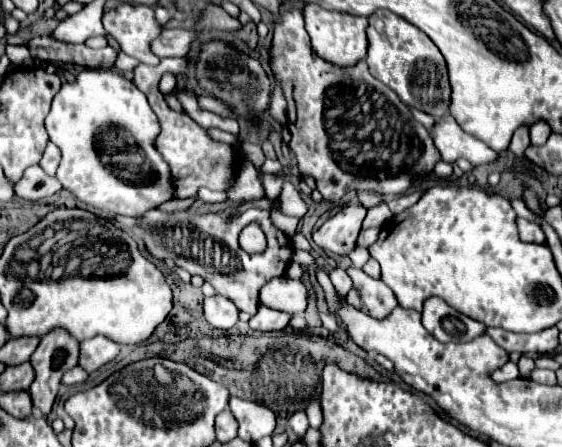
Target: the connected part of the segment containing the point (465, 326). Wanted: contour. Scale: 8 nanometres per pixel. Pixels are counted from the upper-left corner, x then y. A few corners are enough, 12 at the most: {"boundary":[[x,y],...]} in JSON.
{"boundary":[[439,297],[423,305],[423,327],[441,343],[467,343],[485,333]]}

